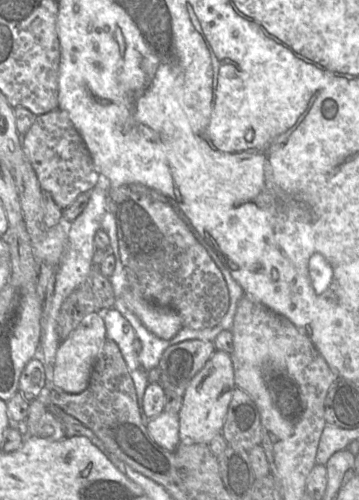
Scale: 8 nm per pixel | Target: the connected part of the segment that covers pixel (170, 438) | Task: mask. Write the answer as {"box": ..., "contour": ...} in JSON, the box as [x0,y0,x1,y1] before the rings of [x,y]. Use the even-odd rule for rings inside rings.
{"box":[146,412,180,452],"contour":[[[161,412],[146,422],[152,439],[169,452],[175,452],[180,444],[178,413]]]}

